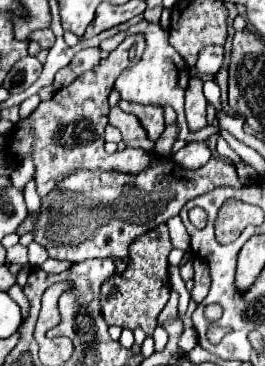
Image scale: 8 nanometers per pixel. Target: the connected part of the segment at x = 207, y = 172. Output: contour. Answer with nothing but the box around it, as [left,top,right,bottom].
[19,108,241,262]

